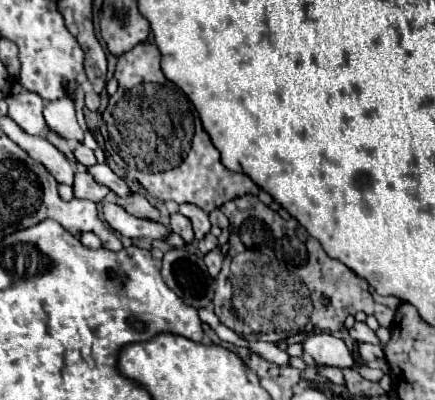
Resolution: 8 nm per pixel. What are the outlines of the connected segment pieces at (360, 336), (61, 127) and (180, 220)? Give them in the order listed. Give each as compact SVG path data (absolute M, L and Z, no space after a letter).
M355 323L355 327L349 331L349 335L359 341L359 343L373 343L373 345L379 345L379 339L375 335L375 331L371 331L365 323Z
M71 81L71 89L57 101L49 101L43 109L45 121L51 131L59 133L65 139L83 139L83 131L77 123L75 117L75 91L77 91L77 81Z
M173 213L171 215L171 231L181 235L187 243L195 241L195 235L193 235L193 229L191 229L191 221L181 213Z

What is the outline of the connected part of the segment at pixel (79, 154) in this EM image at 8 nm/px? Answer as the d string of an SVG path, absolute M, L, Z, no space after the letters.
M77 145L73 153L75 153L75 159L77 159L79 163L83 163L85 167L91 167L91 165L95 165L95 163L97 163L97 159L95 159L93 151L91 151L91 149L87 149L85 145Z

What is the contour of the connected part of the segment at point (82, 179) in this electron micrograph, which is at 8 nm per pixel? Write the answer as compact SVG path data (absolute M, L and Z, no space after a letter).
M87 171L75 173L75 183L73 183L73 195L77 199L89 199L93 203L101 203L107 197L109 189L99 185Z

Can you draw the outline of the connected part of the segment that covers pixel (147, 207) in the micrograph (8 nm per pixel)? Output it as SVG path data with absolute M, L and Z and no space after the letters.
M131 193L129 197L117 197L117 203L127 209L131 215L137 215L141 219L149 219L149 221L161 221L161 213L159 209L155 209L143 195L139 193Z

